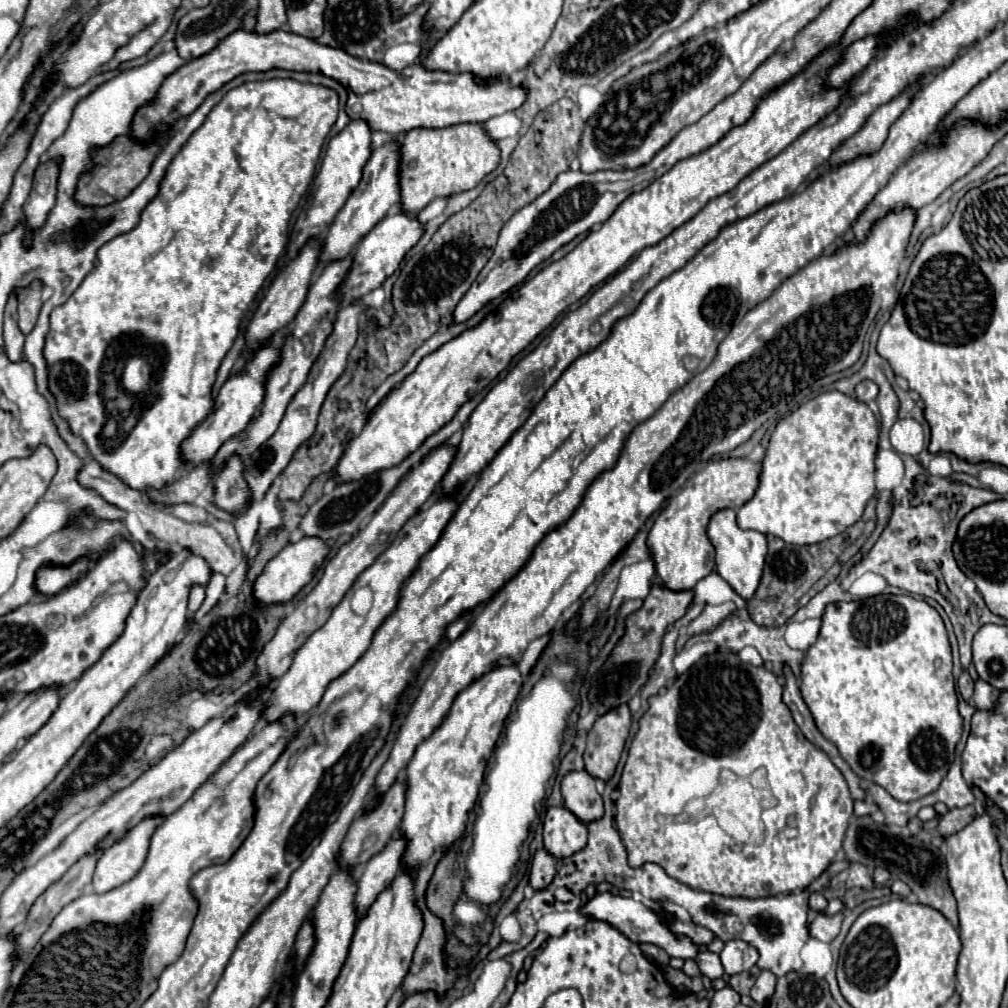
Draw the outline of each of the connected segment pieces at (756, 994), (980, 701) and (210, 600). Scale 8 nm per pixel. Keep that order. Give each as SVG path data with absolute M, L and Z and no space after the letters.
M763 970L761 976L757 978L753 990L751 990L751 998L753 998L755 1002L759 1002L759 1004L765 1004L765 1002L771 998L771 994L775 992L775 982L777 982L775 974Z
M979 678L975 682L975 692L973 692L973 698L971 698L975 708L991 710L995 706L995 698L999 698L999 690L995 690L995 686L991 686L989 682L983 682Z
M213 574L213 576L211 576L211 582L207 584L205 600L203 600L201 608L191 614L191 622L197 622L199 618L203 618L205 612L207 612L209 608L213 608L213 606L223 598L223 592L225 592L225 576L223 576L223 574Z

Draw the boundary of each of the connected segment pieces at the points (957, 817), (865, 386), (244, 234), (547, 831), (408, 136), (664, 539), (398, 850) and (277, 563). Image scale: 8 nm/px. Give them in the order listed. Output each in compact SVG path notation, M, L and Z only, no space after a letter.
M975 806L953 808L953 810L949 810L949 812L941 818L941 822L939 822L939 826L937 826L937 832L939 832L943 838L947 838L947 836L963 830L975 816L977 816Z
M861 380L861 382L855 386L853 396L855 396L857 400L861 400L861 402L871 402L871 400L875 400L877 392L879 392L879 388L877 388L875 382L871 382L871 380Z
M293 78L255 80L229 90L221 98L221 102L211 110L203 126L199 126L199 130L191 134L191 138L173 158L161 180L157 196L141 212L139 224L131 232L115 236L111 242L103 244L97 252L99 260L97 266L85 276L85 280L71 294L71 298L63 306L53 310L51 330L45 340L45 360L49 364L49 388L57 398L59 414L65 420L69 420L71 430L85 440L91 456L105 470L117 474L127 486L135 490L163 488L181 470L185 470L179 446L195 430L195 426L201 424L205 416L211 412L213 406L211 386L215 382L215 372L223 356L233 346L235 336L239 334L243 312L247 310L249 302L253 302L255 294L259 292L265 278L275 268L281 252L285 250L289 234L289 218L315 176L315 166L323 148L323 140L329 134L331 126L335 124L337 114L339 114L339 94L333 88L295 82Z
M549 808L543 822L545 850L553 858L567 858L587 844L587 826L567 808Z
M459 124L439 130L409 130L399 142L399 204L407 214L421 212L435 198L475 188L499 164L499 148L483 134L481 124Z
M725 458L711 460L699 474L687 480L683 490L679 490L657 516L649 536L647 546L655 570L669 590L691 590L701 578L705 578L715 566L715 548L707 538L707 522L721 508L741 508L749 502L759 484L761 464L753 464L745 458Z
M397 834L379 854L375 854L367 864L357 880L355 892L355 912L357 918L363 918L363 910L375 902L379 892L383 892L395 878L401 866L401 856L405 850L405 840Z
M301 538L295 544L287 544L275 558L267 562L263 572L257 576L253 584L253 598L257 606L273 606L273 604L283 604L289 602L305 584L311 582L315 570L323 564L329 548L325 546L323 540L319 538Z

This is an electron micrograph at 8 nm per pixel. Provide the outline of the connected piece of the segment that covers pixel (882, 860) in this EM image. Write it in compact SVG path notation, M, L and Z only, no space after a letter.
M861 816L861 818L851 820L851 824L847 828L847 836L843 840L843 850L845 850L849 862L861 862L861 864L869 866L871 870L875 866L887 868L893 878L903 880L913 890L913 894L919 898L921 904L939 910L955 928L959 926L957 902L955 902L953 890L947 882L945 856L933 844L921 842L917 836L907 836L907 838L893 836L885 824L873 822L871 816Z

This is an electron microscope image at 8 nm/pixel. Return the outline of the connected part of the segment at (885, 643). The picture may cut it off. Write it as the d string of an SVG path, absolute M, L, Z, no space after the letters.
M879 594L871 596L865 600L855 600L855 602L833 602L825 606L825 614L821 616L821 632L817 642L807 650L803 666L801 666L801 694L805 704L809 706L813 720L817 728L823 728L823 736L833 742L841 754L841 758L851 766L851 770L863 778L871 780L879 786L883 786L895 800L899 802L911 802L917 798L923 798L931 792L937 790L939 782L945 778L953 756L955 756L955 746L961 738L963 730L963 718L958 710L958 697L955 694L955 678L952 674L953 659L952 649L947 640L947 630L943 624L943 618L939 612L929 606L925 600L917 600L913 596L895 596L895 594Z

